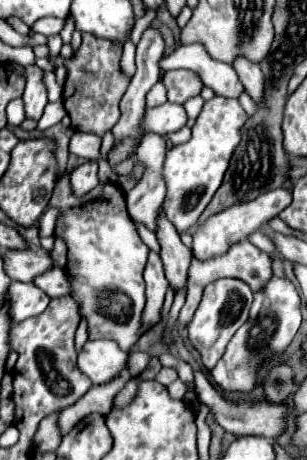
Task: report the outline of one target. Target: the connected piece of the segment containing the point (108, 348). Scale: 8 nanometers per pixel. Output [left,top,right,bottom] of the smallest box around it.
[78,340,128,384]

